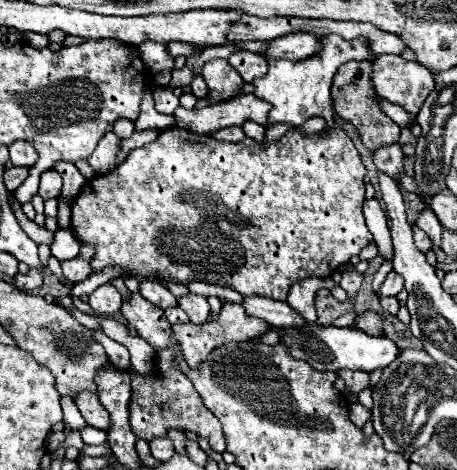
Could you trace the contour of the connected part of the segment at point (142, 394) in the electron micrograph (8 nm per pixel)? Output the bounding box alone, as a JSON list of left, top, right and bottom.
[128,350,226,454]

